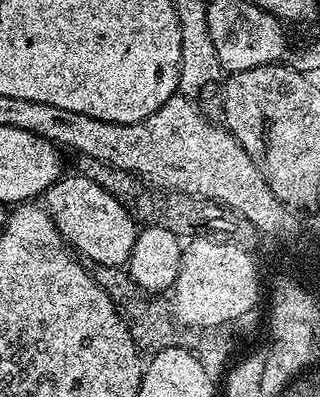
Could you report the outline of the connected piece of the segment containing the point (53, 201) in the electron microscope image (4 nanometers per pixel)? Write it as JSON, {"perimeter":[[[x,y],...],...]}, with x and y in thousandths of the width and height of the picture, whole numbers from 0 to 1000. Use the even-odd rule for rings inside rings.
{"perimeter":[[[250,441],[188,443],[128,506],[200,607],[250,650],[300,668],[394,670],[409,652],[428,559],[341,481]],[[275,647],[275,650],[272,650]]]}

